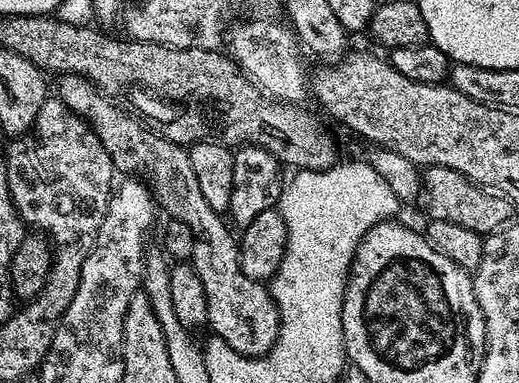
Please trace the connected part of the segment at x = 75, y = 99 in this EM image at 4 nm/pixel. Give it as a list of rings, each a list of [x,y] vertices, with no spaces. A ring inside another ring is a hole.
[[[62,73],[58,77],[58,99],[69,106],[78,116],[86,120],[87,125],[97,134],[101,146],[109,154],[112,165],[127,174],[130,168],[148,168],[151,171],[149,187],[158,207],[168,213],[170,219],[189,222],[193,230],[193,254],[189,261],[197,270],[205,286],[205,299],[209,302],[210,331],[218,339],[228,344],[234,352],[243,356],[263,356],[275,344],[279,334],[279,311],[270,291],[260,281],[249,278],[241,270],[239,261],[239,242],[236,233],[231,233],[232,225],[205,202],[197,178],[193,175],[193,166],[189,166],[187,148],[175,144],[166,135],[158,136],[150,132],[142,119],[134,120],[131,116],[119,112],[111,100],[106,100],[89,81],[86,75]]]

